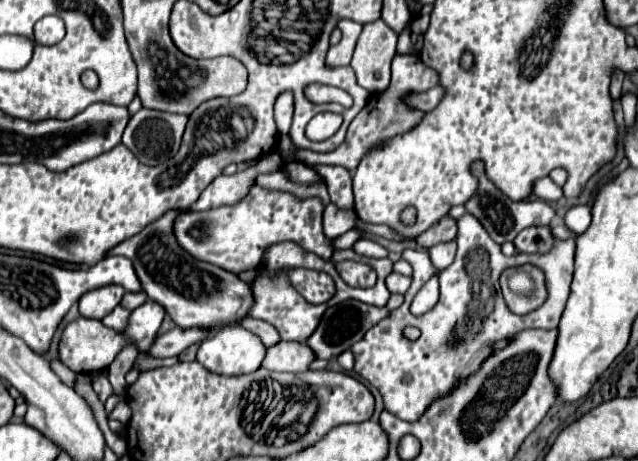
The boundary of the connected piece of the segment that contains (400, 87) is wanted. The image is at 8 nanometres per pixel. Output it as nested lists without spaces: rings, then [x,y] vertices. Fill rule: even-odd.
[[[395,54],[393,62],[391,62],[391,84],[383,90],[383,92],[377,92],[373,94],[365,108],[353,118],[353,122],[349,124],[349,130],[347,130],[347,136],[343,140],[343,144],[333,150],[333,152],[313,152],[313,150],[301,150],[297,148],[295,144],[291,144],[291,136],[285,134],[279,138],[279,154],[283,160],[287,160],[289,156],[293,156],[295,160],[307,164],[307,166],[313,166],[313,164],[331,164],[331,166],[343,166],[347,168],[349,172],[355,172],[355,168],[359,166],[359,162],[375,148],[381,148],[387,140],[399,136],[399,134],[407,134],[411,132],[425,116],[425,112],[419,112],[417,108],[409,106],[407,104],[407,96],[411,94],[421,94],[429,88],[433,88],[435,84],[439,84],[439,76],[433,68],[425,66],[419,56],[413,56],[413,54]]]

